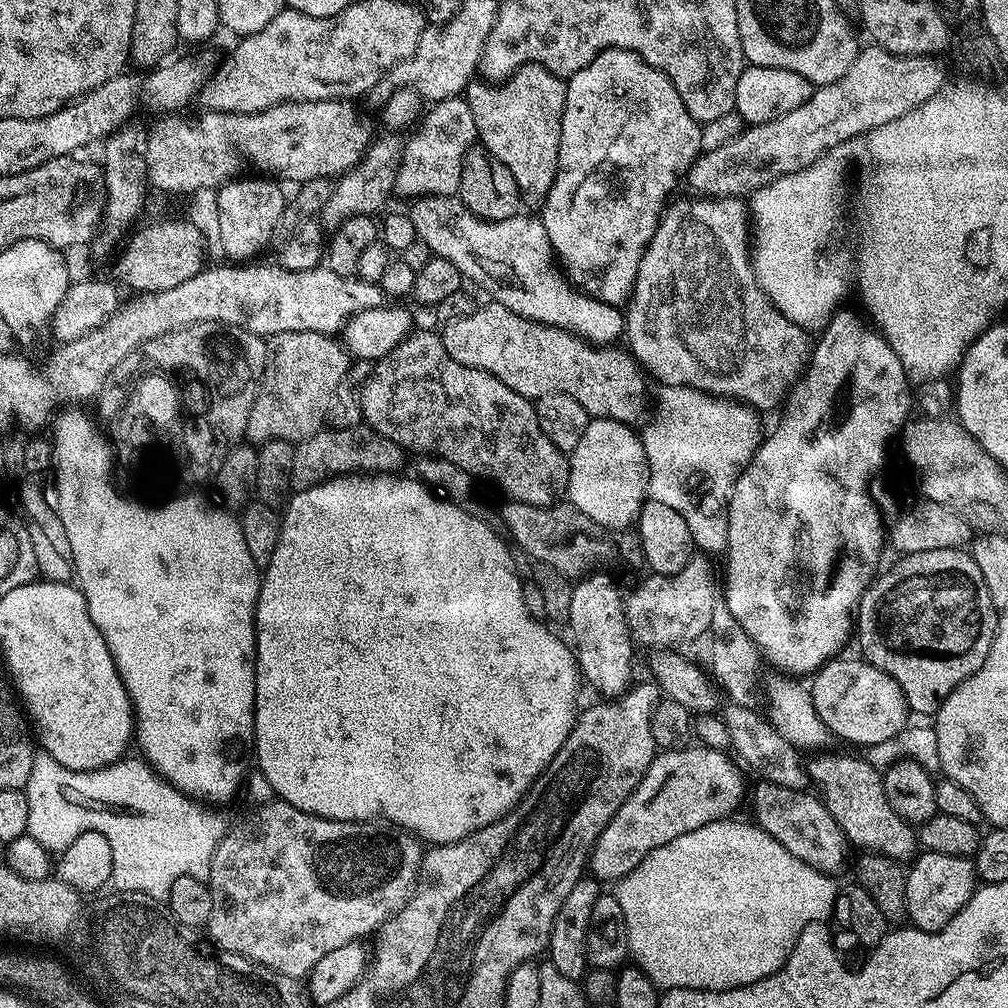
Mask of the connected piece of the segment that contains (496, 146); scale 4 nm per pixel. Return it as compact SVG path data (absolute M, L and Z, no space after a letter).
M523 64L499 82L473 78L468 83L466 99L483 150L510 170L525 201L544 201L558 170L565 81L541 64Z

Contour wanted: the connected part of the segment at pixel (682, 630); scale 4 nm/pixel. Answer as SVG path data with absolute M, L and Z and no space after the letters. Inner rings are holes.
M693 555L692 559L686 562L686 566L682 566L682 570L678 570L673 576L648 574L632 593L627 593L624 617L628 623L628 633L637 645L645 644L648 648L656 648L655 650L676 650L681 647L679 644L688 644L708 632L710 618L714 618L714 610L718 607L718 572L716 576L708 560L707 555Z

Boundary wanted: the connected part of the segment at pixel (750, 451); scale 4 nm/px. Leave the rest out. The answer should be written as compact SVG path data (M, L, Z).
M661 387L660 414L642 432L650 478L648 495L678 510L701 553L728 551L728 501L736 479L762 443L759 415L738 402L725 402L694 388Z

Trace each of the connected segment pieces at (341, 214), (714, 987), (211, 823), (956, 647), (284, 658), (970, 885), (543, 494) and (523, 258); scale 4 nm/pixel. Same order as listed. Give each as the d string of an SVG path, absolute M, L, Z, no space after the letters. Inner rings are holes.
M400 134L384 135L388 136L379 135L364 153L363 159L333 183L330 202L326 202L322 213L323 223L329 229L334 230L351 216L372 216L376 211L379 213L385 207L383 204L387 202L388 195L394 192L396 176L400 173L400 164L404 161L405 137Z
M707 824L698 830L690 830L690 834L682 834L682 838L674 838L674 842L666 842L666 846L658 846L658 850L646 854L646 858L642 858L642 862L615 885L616 901L618 906L622 906L622 914L626 914L626 934L631 959L661 990L697 988L703 992L725 992L750 986L754 982L762 982L762 978L770 978L770 974L783 968L784 963L790 958L790 950L794 950L794 942L798 942L798 934L802 934L806 926L827 921L833 915L838 884L832 881L835 879L829 873L820 872L814 866L802 862L802 858L794 858L794 854L790 854L786 846L771 838L720 840L716 830L716 824Z
M38 754L34 758L34 766L30 770L27 786L30 802L30 822L27 835L38 838L49 853L59 854L78 838L78 834L97 832L110 842L110 854L114 854L112 874L116 876L118 890L141 892L157 902L167 901L170 886L183 876L207 881L210 866L214 858L214 850L226 831L226 823L215 812L215 807L193 798L165 780L151 764L143 759L125 758L119 764L111 764L109 768L99 768L93 772L75 772L62 766L47 754Z
M960 548L926 550L900 556L885 576L877 575L860 598L858 605L858 636L863 659L878 670L890 674L904 692L909 709L920 716L935 717L946 697L963 680L970 678L986 662L994 642L998 609L990 602L986 582L978 571L971 551Z
M349 474L335 476L332 480L323 480L318 486L307 488L287 501L288 509L283 509L280 521L278 546L274 546L274 558L262 569L260 593L256 603L256 697L254 698L254 752L256 748L255 767L264 775L273 793L285 800L290 806L306 814L315 814L331 820L370 820L384 821L405 828L413 836L429 845L453 844L494 822L516 807L517 802L528 793L532 783L550 766L554 754L562 750L570 730L576 725L578 707L576 708L576 691L582 685L573 649L564 644L551 632L547 623L540 623L528 616L523 602L522 577L516 573L516 564L512 561L513 549L504 545L505 537L495 532L484 520L475 516L475 511L460 508L450 500L432 491L427 484L405 474Z
M921 851L911 864L906 878L907 919L924 932L942 930L975 894L978 887L976 865L966 856L926 851Z
M413 331L411 336L405 338L399 346L388 356L383 356L381 360L375 361L372 374L367 383L364 384L364 391L361 393L360 401L364 411L363 423L373 428L378 434L390 438L399 448L403 448L412 454L427 454L429 456L440 456L446 462L454 462L454 466L462 466L477 481L489 480L492 484L497 484L508 500L517 500L530 506L547 506L557 503L568 491L568 456L546 434L542 434L542 426L538 426L538 414L533 401L527 400L522 394L510 390L506 382L498 382L494 374L486 374L486 370L474 370L470 366L462 366L462 362L454 362L450 354L446 354L446 346L439 335L432 332Z
M421 196L411 201L412 208L407 209L414 222L416 239L430 246L433 256L446 258L446 262L454 262L458 266L461 277L465 281L473 280L484 292L489 292L495 303L514 310L527 320L539 324L549 324L580 336L597 346L612 346L616 340L625 335L626 316L617 305L596 300L587 292L575 287L562 271L550 246L550 238L546 234L543 219L519 214L504 221L486 221L477 217L456 196Z

